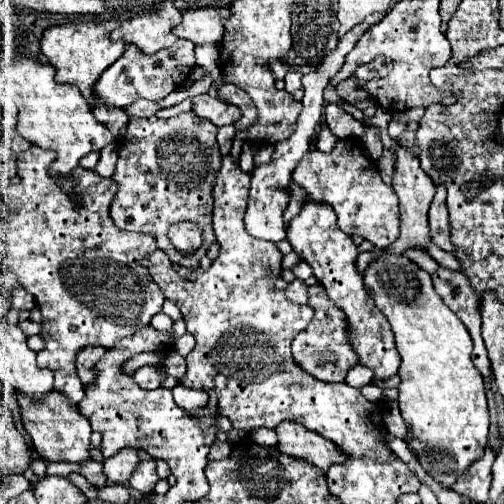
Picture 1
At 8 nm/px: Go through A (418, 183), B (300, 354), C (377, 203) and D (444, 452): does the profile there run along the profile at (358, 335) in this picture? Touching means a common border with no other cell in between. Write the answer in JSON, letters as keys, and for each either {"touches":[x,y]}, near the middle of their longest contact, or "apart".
{"A":{"touches":[357,263]},"B":{"touches":[345,320]},"C":{"touches":[334,212]},"D":{"touches":[386,321]}}

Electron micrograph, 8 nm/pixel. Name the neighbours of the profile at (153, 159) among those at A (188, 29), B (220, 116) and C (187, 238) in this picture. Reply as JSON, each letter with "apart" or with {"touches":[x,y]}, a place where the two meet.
{"A":"apart","B":{"touches":[205,118]},"C":{"touches":[175,245]}}

